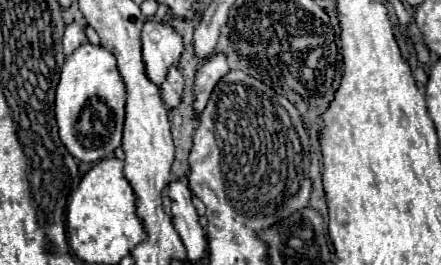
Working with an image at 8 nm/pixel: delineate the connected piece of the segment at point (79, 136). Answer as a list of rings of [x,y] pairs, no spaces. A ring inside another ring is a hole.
[[[82,44],[60,72],[54,114],[58,134],[66,150],[80,162],[98,162],[122,144],[124,126],[124,82],[116,68],[116,58],[104,46]]]

